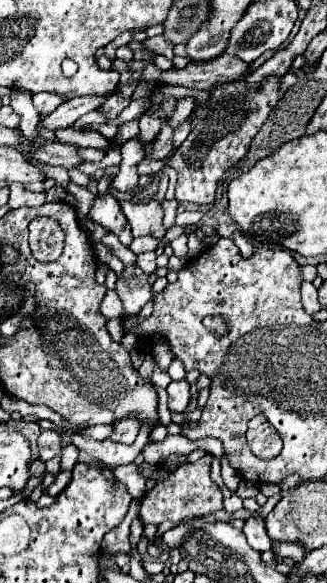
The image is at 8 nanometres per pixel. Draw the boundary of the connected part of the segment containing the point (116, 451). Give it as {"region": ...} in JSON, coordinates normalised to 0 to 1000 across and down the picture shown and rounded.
{"region":[[[446,732],[428,736],[410,763],[373,763],[373,760],[349,760],[336,753],[287,756],[287,753],[263,753],[263,750],[239,746],[239,743],[220,750],[220,760],[239,770],[263,774],[269,780],[281,780],[287,787],[300,787],[306,794],[318,794],[330,801],[361,801],[361,798],[404,794],[428,780],[440,763],[453,760],[453,743],[446,743]]]}

